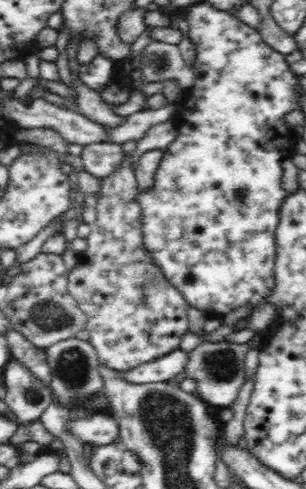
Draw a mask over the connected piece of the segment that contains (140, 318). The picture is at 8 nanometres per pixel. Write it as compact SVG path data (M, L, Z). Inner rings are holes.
M124 154L119 168L100 181L96 221L89 225L91 230L85 252L76 254L78 263L69 273L69 292L85 313L88 341L94 346L99 362L110 369L124 372L153 362L180 347L182 335L189 331L187 303L177 288L165 278L160 267L154 264L149 251L145 250L141 211L137 203L140 190L130 156Z

